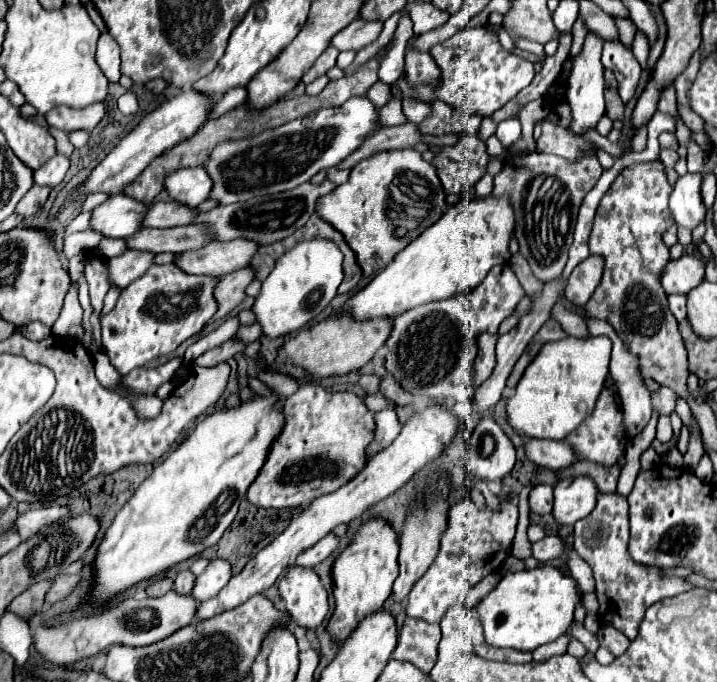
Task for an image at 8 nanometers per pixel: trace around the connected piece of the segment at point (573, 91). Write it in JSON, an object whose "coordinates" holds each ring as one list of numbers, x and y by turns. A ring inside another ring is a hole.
{"coordinates":[[594,32,588,34,584,42,584,50,580,56,574,58,574,68,568,80,568,104,572,110,572,120,568,124,568,130,576,136,584,136,588,130,596,128,598,120,602,118,606,106,604,106,604,66,600,64,600,54,602,54,604,40,596,36]]}

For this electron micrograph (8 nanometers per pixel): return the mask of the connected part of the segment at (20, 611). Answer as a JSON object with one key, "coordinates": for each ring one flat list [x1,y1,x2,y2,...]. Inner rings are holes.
{"coordinates":[[54,578,52,580,44,580,44,582,36,582,26,592,22,592,18,598,14,598,12,604,8,606,8,610,18,614,18,616,22,616,22,618,28,618,30,614,40,612,44,608,44,596,50,590,52,582,54,582]]}

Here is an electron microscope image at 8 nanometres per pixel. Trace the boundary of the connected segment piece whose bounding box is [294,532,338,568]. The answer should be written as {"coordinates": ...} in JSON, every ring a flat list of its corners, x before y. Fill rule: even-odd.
{"coordinates":[[330,532,330,534,326,534,322,540,318,540,314,546,310,546,310,548,306,548,302,554,298,554,294,566,312,568,312,566,320,564,322,560,326,560,336,548,338,548,338,536,334,536,334,534]]}

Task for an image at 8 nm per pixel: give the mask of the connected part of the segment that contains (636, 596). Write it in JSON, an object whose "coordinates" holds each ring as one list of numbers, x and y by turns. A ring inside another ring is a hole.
{"coordinates":[[600,492,594,512,574,524,574,550,594,570,600,622,624,632,624,636,634,640,638,636,638,626,648,606,656,604,658,600,688,592,690,588,694,588,694,584,690,584,686,578,666,576,656,566,634,564,628,554,628,540,628,502,616,492]]}

